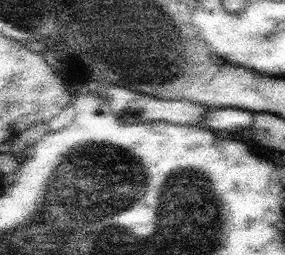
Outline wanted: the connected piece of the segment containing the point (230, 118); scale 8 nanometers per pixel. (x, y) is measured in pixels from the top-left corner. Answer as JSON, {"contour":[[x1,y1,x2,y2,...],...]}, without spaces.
{"contour":[[234,108,214,109,207,115,203,123,199,123,201,129,211,131,241,131,241,129,251,128,255,119,255,112,237,110]]}

